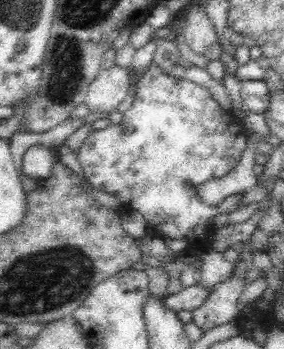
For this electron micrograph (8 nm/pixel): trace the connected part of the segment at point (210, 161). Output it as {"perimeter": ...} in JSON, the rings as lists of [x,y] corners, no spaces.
{"perimeter":[[[153,60],[147,62],[148,70],[142,76],[129,72],[130,82],[136,85],[131,108],[123,113],[119,124],[90,132],[77,154],[77,160],[92,187],[115,194],[123,207],[140,211],[152,235],[185,238],[189,244],[186,250],[196,253],[208,244],[208,236],[214,229],[214,217],[238,210],[242,194],[228,196],[218,206],[208,206],[198,196],[195,186],[223,177],[238,164],[247,148],[247,131],[232,111],[222,108],[214,99],[215,92],[193,80],[166,74]]]}

